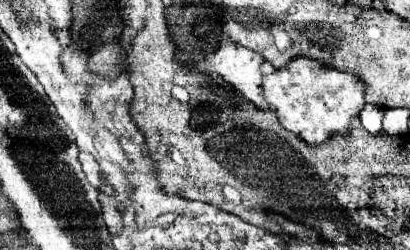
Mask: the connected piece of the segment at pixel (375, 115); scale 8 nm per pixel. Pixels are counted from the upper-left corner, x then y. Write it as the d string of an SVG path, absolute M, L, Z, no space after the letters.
M365 104L363 110L361 110L361 114L359 114L359 118L361 118L361 124L363 124L369 132L379 132L379 130L381 130L383 112L381 112L377 106Z

